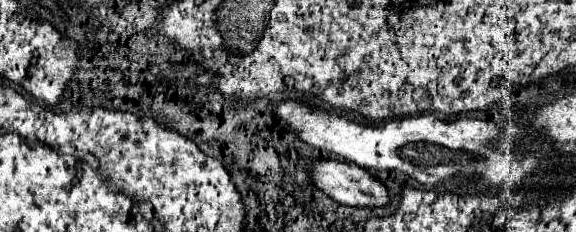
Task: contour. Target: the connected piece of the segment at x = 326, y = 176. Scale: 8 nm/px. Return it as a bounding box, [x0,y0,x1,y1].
[309,160,387,206]

